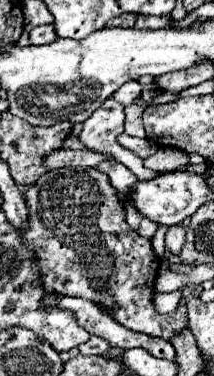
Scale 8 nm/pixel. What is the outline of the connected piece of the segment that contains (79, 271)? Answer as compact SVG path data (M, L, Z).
M61 168L51 170L43 178L33 184L27 194L27 208L29 208L29 228L21 230L25 244L37 254L41 280L45 292L59 292L67 296L81 296L91 302L105 302L111 308L111 316L129 330L143 332L149 336L157 336L163 340L175 338L187 328L187 316L181 310L173 314L159 314L153 306L155 296L155 278L159 270L159 258L151 248L151 240L141 238L133 232L125 222L125 208L119 202L115 188L111 186L109 178L95 168Z

